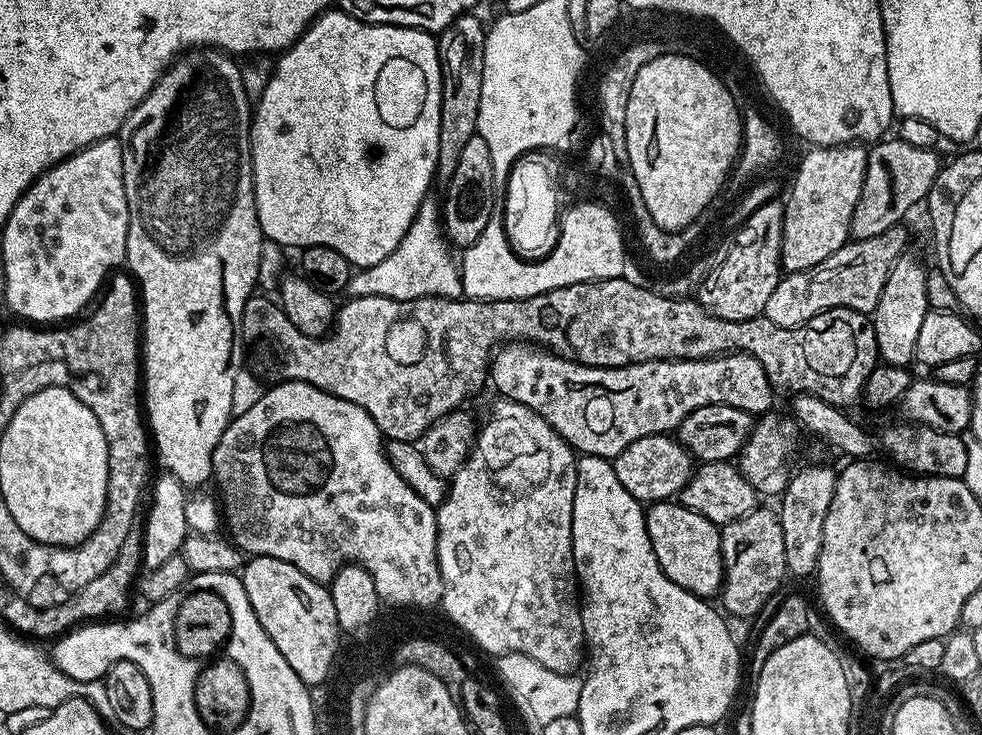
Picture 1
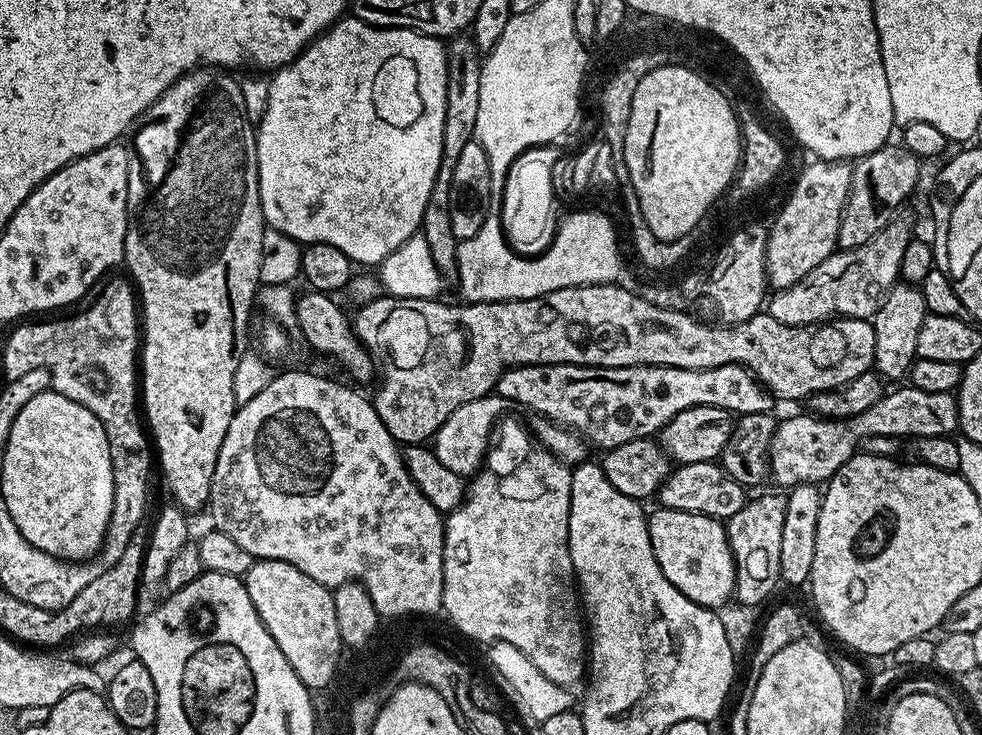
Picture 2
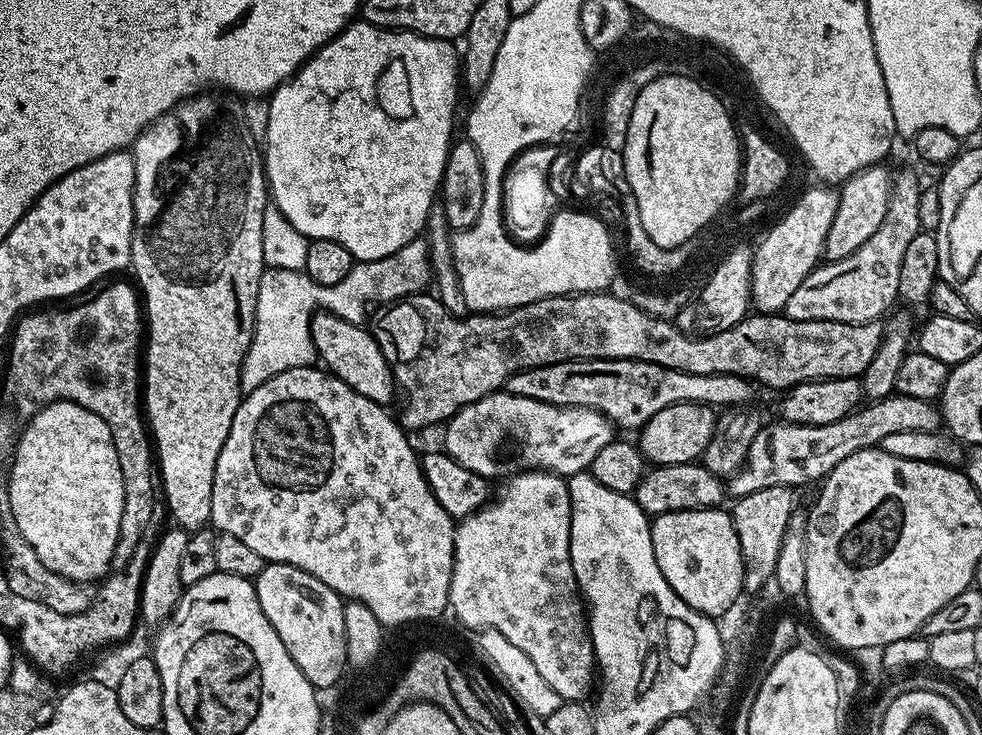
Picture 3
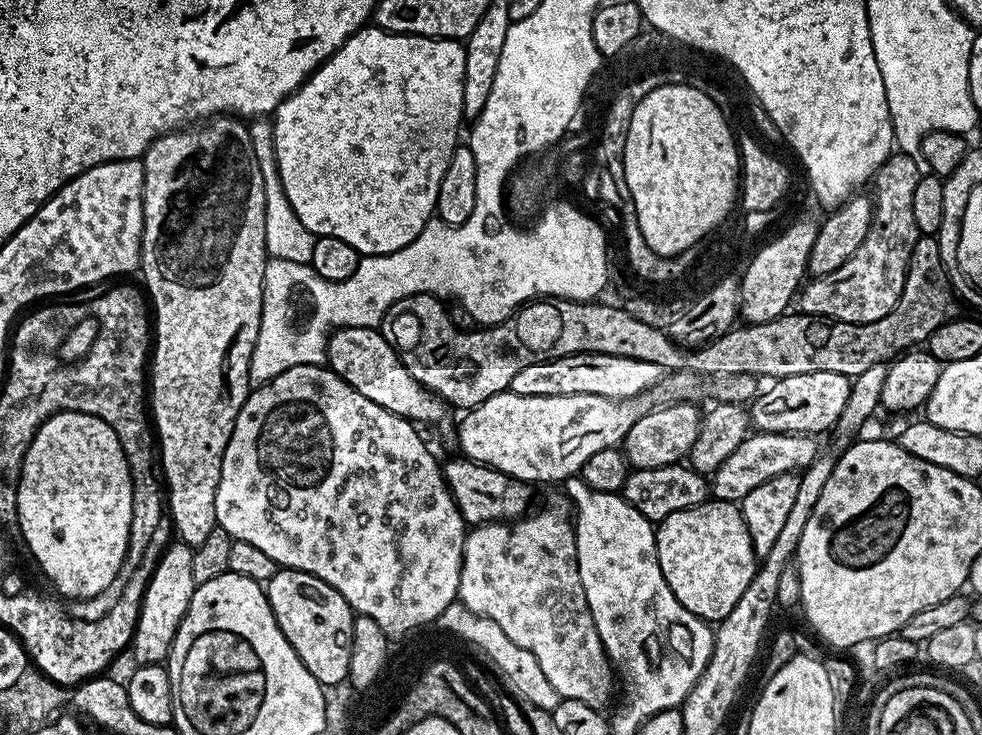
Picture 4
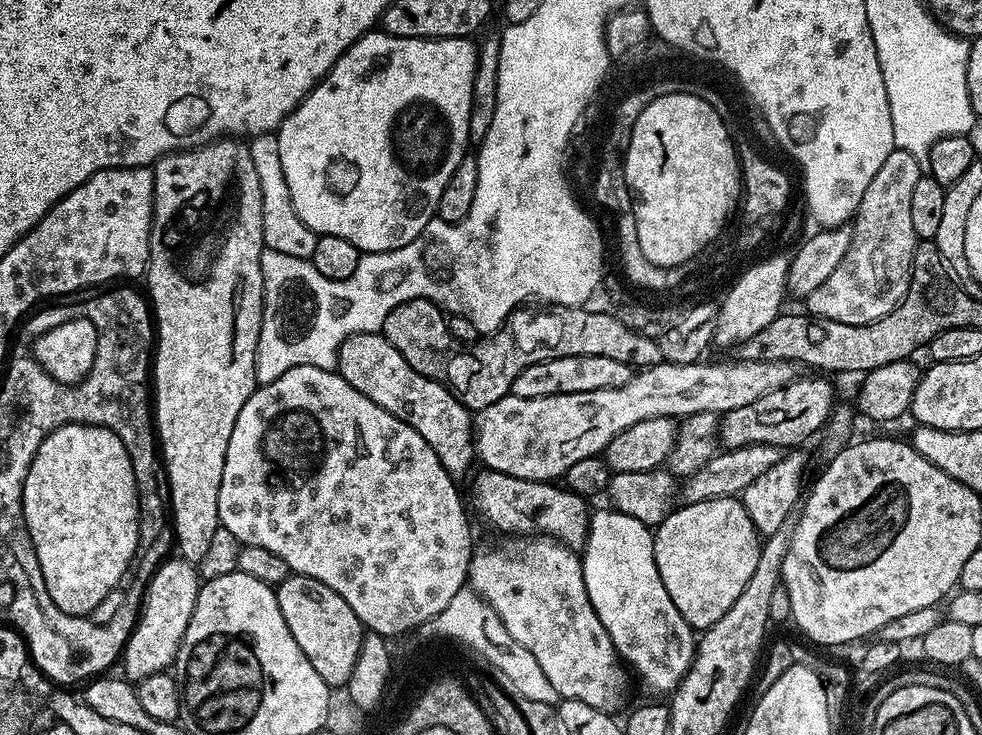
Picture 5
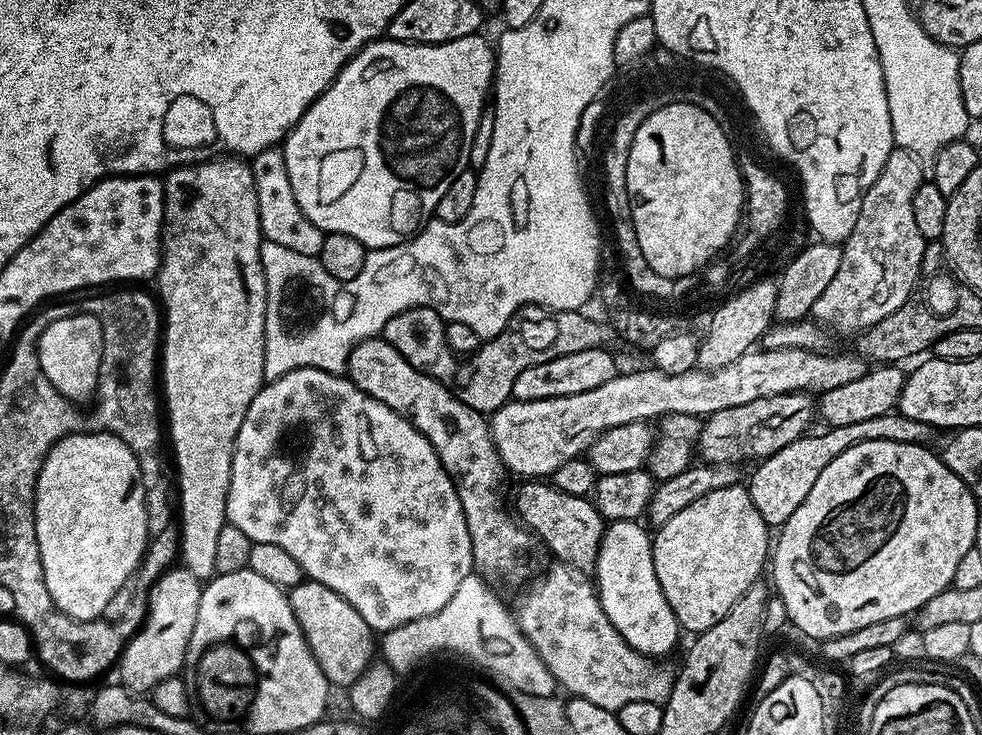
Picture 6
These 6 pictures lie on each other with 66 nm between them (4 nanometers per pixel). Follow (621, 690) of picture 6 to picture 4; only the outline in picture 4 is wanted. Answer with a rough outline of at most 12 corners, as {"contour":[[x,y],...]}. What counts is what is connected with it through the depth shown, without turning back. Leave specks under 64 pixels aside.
{"contour":[[566,495],[464,537],[458,600],[530,650],[561,700],[614,669]]}

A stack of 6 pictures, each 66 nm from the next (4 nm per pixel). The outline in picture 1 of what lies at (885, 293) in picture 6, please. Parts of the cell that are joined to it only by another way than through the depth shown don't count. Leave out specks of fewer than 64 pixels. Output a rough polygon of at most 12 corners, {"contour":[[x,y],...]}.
{"contour":[[908,232],[852,240],[781,275],[763,316],[798,328],[831,308],[875,312]]}

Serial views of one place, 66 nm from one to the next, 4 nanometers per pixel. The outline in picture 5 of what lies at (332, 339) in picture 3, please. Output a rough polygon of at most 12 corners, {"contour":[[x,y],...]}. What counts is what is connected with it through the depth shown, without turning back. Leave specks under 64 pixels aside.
{"contour":[[380,332],[342,342],[339,372],[438,454],[477,459],[473,413]]}

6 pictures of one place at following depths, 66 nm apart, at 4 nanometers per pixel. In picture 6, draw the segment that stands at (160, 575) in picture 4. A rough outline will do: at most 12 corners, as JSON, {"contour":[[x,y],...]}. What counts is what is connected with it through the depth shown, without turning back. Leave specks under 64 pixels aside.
{"contour":[[171,567],[120,654],[119,683],[148,694],[183,669],[202,581]]}

